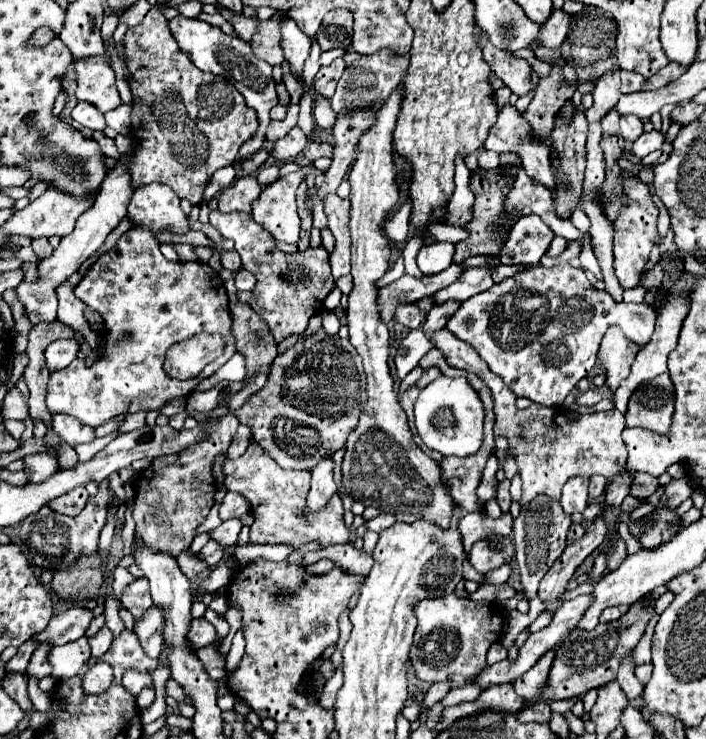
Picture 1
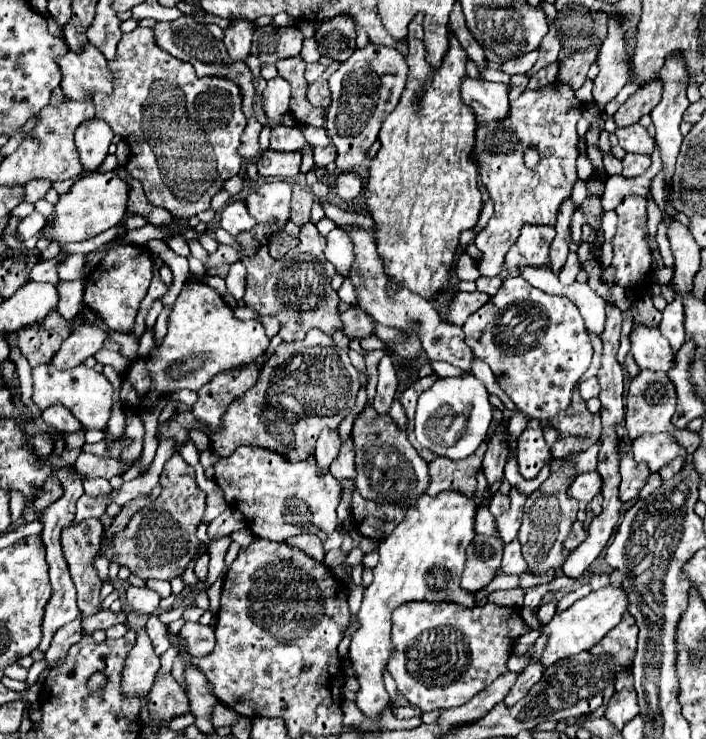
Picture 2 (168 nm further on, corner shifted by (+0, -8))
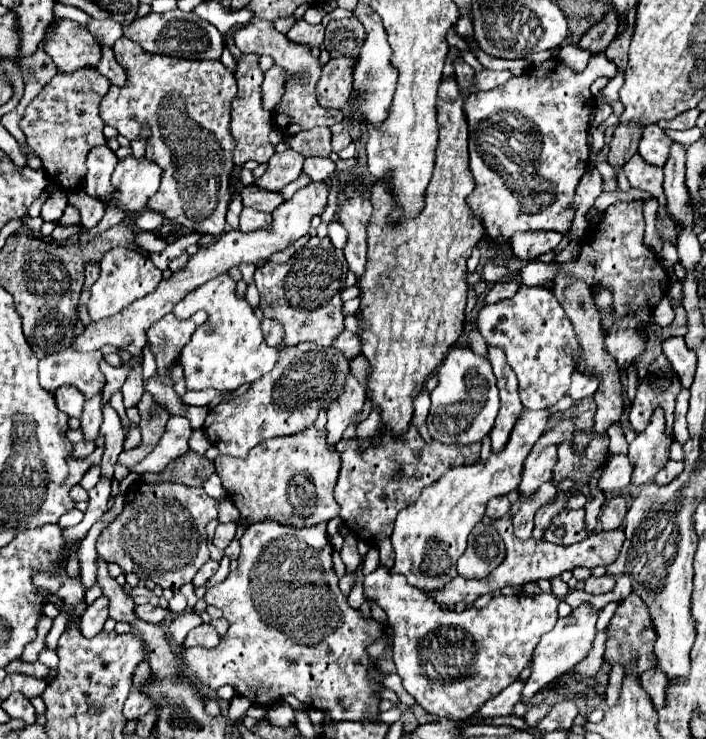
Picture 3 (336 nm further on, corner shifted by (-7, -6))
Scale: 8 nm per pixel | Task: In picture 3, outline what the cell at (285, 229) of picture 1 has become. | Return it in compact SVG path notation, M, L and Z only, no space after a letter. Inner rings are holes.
M240 167L234 169L234 175L232 175L232 181L234 181L234 189L242 195L242 201L246 207L252 207L256 211L266 211L266 213L272 213L280 203L284 203L284 197L276 191L264 191L264 189L258 189L254 185L250 187L244 187L240 185L238 181L238 171Z

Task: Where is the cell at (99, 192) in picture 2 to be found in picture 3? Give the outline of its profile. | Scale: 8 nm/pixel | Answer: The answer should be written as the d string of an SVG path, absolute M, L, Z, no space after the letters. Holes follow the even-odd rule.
M126 157L120 159L112 173L112 185L116 193L112 199L100 199L106 207L116 205L122 211L142 211L146 201L158 191L162 169L148 159Z

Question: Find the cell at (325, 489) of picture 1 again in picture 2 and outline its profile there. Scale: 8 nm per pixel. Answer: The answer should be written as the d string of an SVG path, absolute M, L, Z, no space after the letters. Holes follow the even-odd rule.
M323 429L315 443L315 459L321 471L329 471L333 457L337 457L337 449L341 447L341 437L337 429Z

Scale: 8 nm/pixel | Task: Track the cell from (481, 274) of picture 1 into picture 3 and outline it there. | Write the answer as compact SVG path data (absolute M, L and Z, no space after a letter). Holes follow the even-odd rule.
M604 53L592 55L582 73L572 73L566 65L562 65L562 61L548 59L524 75L510 77L504 85L492 91L468 95L464 113L470 127L470 171L476 179L476 189L468 197L468 203L472 211L482 217L486 235L494 243L498 243L500 237L510 243L516 231L544 229L566 233L570 229L576 213L572 205L574 191L590 165L588 131L594 111L590 85L600 75L616 75L616 65L608 61Z

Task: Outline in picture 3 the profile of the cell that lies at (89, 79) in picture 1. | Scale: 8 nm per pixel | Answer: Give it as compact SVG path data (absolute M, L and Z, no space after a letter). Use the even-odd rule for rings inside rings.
M54 17L54 37L48 39L44 51L52 57L60 73L72 73L96 67L102 55L94 35L80 23Z

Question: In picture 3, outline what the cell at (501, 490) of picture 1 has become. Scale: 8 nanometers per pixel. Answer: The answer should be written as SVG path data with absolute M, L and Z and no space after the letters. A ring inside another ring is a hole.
M494 497L494 499L490 499L490 503L488 503L486 517L490 517L490 519L502 519L502 517L508 515L508 511L510 511L510 501L508 501L508 497Z

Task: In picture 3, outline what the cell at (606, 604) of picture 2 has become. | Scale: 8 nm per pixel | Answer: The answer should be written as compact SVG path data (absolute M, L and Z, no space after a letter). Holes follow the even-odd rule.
M582 603L580 607L572 609L572 613L568 617L556 621L554 629L540 639L540 643L536 645L536 649L532 653L534 667L532 667L532 673L522 689L522 695L526 699L532 697L536 691L540 691L544 685L548 685L552 679L572 671L590 653L592 641L596 637L596 621L598 621L598 611L590 603Z

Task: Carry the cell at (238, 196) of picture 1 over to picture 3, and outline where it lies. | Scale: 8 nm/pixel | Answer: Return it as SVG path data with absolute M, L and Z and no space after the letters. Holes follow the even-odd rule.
M244 207L240 213L240 231L254 231L258 227L266 227L270 221L272 221L270 213L262 213L262 211Z

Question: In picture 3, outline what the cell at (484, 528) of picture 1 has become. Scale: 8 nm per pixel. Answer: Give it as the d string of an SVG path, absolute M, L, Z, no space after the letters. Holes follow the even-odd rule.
M564 421L556 427L552 427L548 433L544 433L536 445L532 447L528 459L526 459L526 465L524 465L524 471L522 471L522 479L520 479L520 487L518 487L518 503L512 505L510 509L510 515L518 515L522 503L526 499L532 499L536 489L546 481L546 479L552 479L552 469L556 465L556 447L558 443L562 441L568 441L572 439L572 423L570 421Z

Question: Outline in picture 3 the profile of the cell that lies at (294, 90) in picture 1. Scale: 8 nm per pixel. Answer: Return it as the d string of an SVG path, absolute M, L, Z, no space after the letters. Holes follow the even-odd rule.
M252 17L246 25L242 25L236 31L236 47L244 53L258 53L258 55L270 55L274 59L276 65L280 65L282 69L286 69L286 93L282 97L282 103L276 107L274 111L274 123L278 125L278 129L286 135L294 135L298 131L304 129L312 129L316 125L322 127L330 127L334 123L340 123L344 119L342 111L338 109L324 109L318 105L316 95L314 95L314 87L320 79L320 65L318 65L318 55L320 49L312 47L312 45L296 45L290 43L282 33L278 33L274 29L274 25L270 21L264 19L256 19Z

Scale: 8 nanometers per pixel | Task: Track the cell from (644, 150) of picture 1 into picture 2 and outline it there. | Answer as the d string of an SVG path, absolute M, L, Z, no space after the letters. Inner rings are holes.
M627 153L623 157L623 177L637 177L641 173L645 173L651 165L651 157L645 157L645 155L633 155L633 153Z

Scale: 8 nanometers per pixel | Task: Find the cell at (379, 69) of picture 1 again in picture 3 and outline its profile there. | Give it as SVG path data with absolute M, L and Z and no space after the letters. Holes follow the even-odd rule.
M362 3L356 5L354 15L366 27L366 39L364 39L364 47L360 49L358 61L352 67L352 79L354 79L352 105L350 105L350 115L348 119L344 119L344 123L352 127L362 127L362 131L366 131L368 127L378 127L388 117L388 107L392 105L392 97L398 83L398 71L390 63L392 47L386 41L386 31L384 25L380 23L380 17L368 5Z

